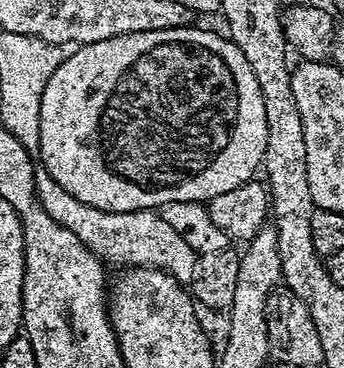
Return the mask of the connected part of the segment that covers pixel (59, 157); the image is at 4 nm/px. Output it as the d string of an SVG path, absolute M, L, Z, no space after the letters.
M166 29L165 31L145 31L117 35L113 39L101 39L97 43L80 45L64 56L62 63L53 71L53 79L45 83L45 95L41 95L41 119L39 120L38 160L81 203L97 207L101 211L159 211L163 205L197 201L210 203L217 195L233 191L256 176L263 163L263 152L267 146L265 127L265 103L261 103L261 87L253 79L253 67L245 63L245 55L226 36L218 37L207 29Z

